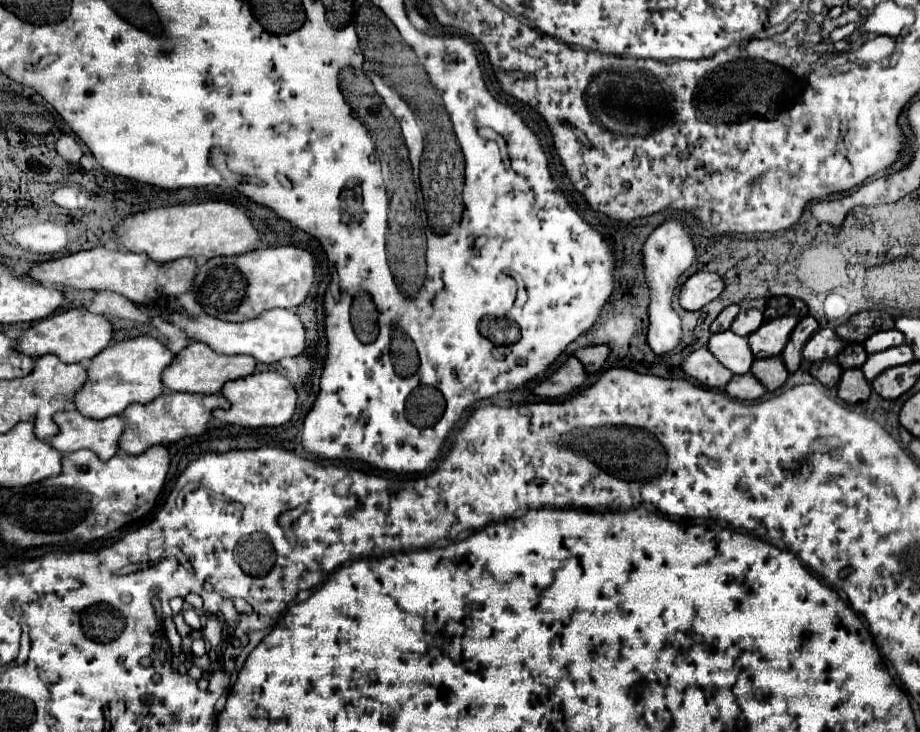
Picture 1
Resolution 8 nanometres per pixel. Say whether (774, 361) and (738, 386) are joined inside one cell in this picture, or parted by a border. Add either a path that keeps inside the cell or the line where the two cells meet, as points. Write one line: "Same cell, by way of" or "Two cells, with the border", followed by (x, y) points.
Two cells, with the border (750, 371), (758, 379), (758, 382), (760, 382), (760, 384), (764, 386), (765, 391), (767, 393)

